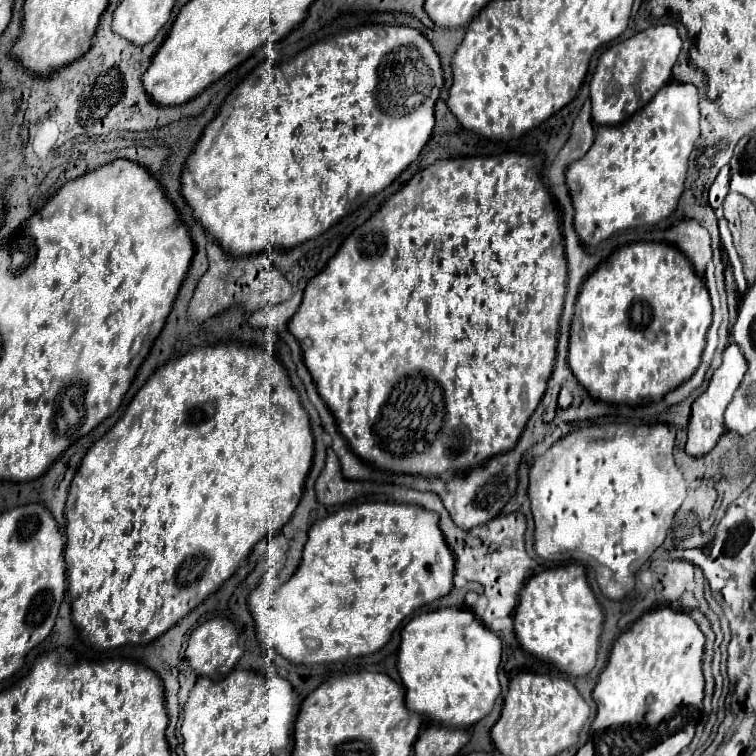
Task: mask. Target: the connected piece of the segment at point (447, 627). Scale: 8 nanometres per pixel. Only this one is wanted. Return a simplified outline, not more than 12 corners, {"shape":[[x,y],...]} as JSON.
{"shape":[[466,607],[402,629],[406,705],[464,729],[500,695],[500,637]]}

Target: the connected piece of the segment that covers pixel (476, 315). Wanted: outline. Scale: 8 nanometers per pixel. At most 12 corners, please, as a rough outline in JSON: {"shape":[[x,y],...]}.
{"shape":[[542,155],[416,173],[288,329],[350,449],[516,445],[566,253]]}

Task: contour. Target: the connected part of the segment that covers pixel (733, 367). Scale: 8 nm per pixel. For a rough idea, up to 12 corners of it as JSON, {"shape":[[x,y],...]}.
{"shape":[[740,347],[724,349],[708,389],[692,403],[686,453],[710,453],[724,409],[748,369]]}

